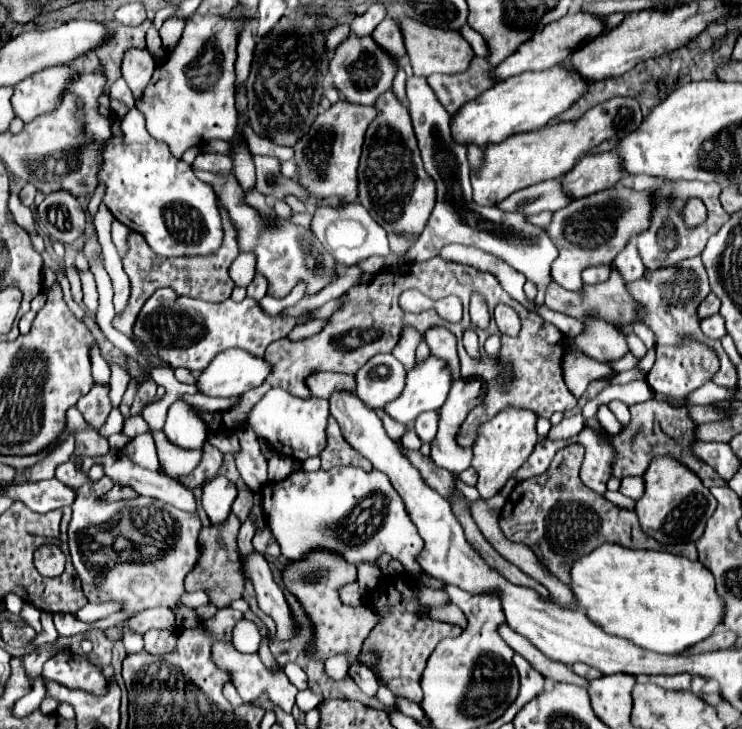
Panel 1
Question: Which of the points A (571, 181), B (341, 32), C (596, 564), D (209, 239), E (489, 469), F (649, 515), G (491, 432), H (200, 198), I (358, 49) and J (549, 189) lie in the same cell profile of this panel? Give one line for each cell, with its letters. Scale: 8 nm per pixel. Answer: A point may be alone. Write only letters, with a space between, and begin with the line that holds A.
A
B
C
D H
E G
F
I
J

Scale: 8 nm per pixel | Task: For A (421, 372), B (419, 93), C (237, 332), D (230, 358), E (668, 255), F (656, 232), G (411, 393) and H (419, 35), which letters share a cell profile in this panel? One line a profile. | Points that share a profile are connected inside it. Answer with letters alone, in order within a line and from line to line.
A G
B
C
D
E F
H

